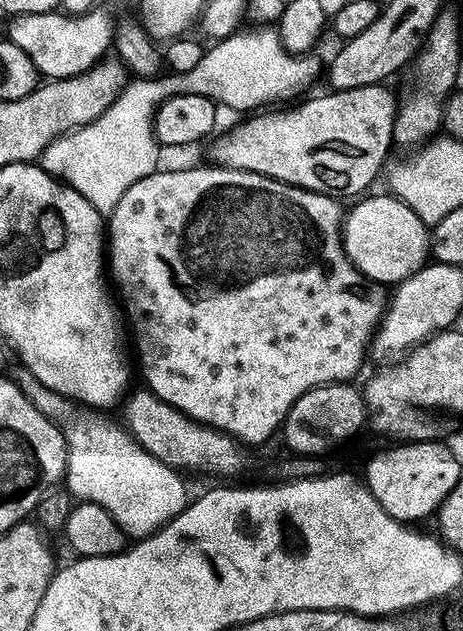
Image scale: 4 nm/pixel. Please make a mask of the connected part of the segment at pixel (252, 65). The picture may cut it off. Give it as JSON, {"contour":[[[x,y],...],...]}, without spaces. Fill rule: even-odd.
{"contour":[[[272,26],[254,29],[255,31],[238,30],[211,45],[215,47],[208,46],[194,69],[167,73],[167,76],[164,74],[162,77],[139,77],[136,78],[136,83],[128,82],[116,99],[93,122],[52,140],[41,156],[43,170],[66,183],[68,187],[72,187],[77,193],[81,193],[81,197],[85,197],[85,201],[89,201],[89,205],[96,207],[99,212],[110,213],[117,209],[117,201],[125,197],[125,189],[129,189],[129,185],[141,181],[141,177],[149,177],[160,166],[161,147],[156,140],[153,124],[156,111],[167,100],[174,99],[177,95],[204,95],[224,108],[227,106],[235,111],[247,111],[250,107],[261,106],[262,103],[298,98],[302,87],[311,84],[317,77],[311,57],[296,57],[288,53],[281,42],[278,30]]]}

